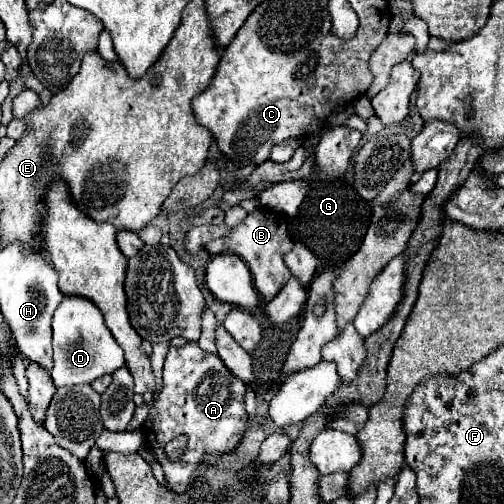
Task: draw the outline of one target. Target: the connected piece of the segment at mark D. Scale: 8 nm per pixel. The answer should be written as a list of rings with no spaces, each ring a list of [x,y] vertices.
[[[66,295],[58,309],[54,311],[52,321],[54,331],[54,367],[52,367],[52,381],[56,387],[64,385],[82,385],[92,383],[102,375],[114,373],[118,367],[124,365],[122,349],[116,345],[110,329],[104,323],[104,317],[96,305],[78,295]]]

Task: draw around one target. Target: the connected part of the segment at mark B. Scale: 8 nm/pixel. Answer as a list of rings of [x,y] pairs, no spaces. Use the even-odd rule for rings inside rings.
[[[256,209],[252,213],[248,213],[248,217],[238,223],[236,227],[230,229],[228,235],[214,239],[206,245],[206,251],[210,255],[218,255],[218,253],[234,253],[238,257],[242,257],[252,273],[252,281],[254,281],[254,289],[260,293],[262,301],[268,303],[272,301],[272,297],[276,297],[276,293],[282,289],[282,285],[290,279],[290,269],[284,263],[284,255],[292,249],[292,239],[288,235],[286,223],[282,217],[278,217],[276,213],[266,213],[262,209]]]

